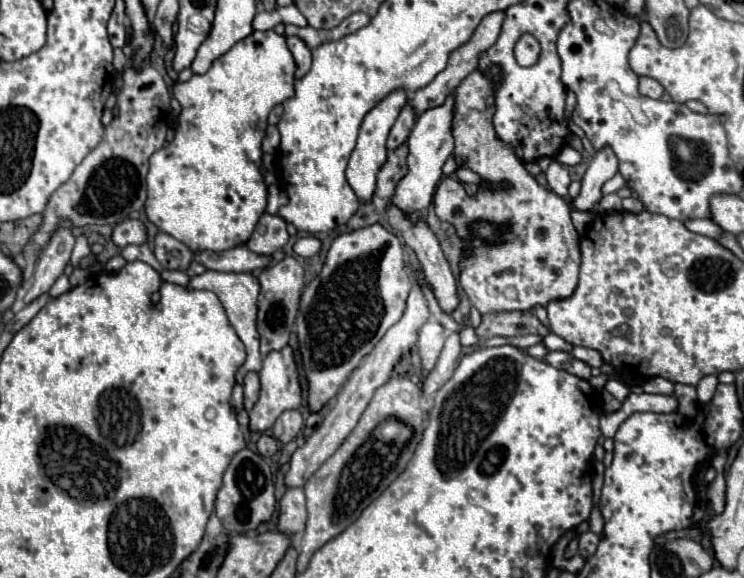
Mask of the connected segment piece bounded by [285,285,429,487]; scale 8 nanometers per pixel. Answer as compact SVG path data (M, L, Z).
M415 285L411 289L411 295L407 299L407 307L405 313L401 317L399 323L395 323L385 337L375 345L375 349L363 359L363 363L351 373L349 381L343 385L343 389L339 391L335 405L331 407L331 411L325 415L321 427L307 439L307 443L303 447L299 447L293 457L291 457L291 467L285 475L285 485L287 487L303 487L307 483L307 479L311 477L311 473L315 473L315 469L319 469L319 465L323 465L323 461L327 461L327 457L331 457L331 453L335 453L335 449L339 449L339 445L347 439L347 435L351 433L351 429L357 425L359 417L363 415L363 411L367 409L375 389L379 389L379 385L385 385L391 375L393 375L393 367L395 363L409 351L413 349L413 345L417 343L417 335L421 325L429 319L429 309L425 305L423 293L419 289L419 285Z

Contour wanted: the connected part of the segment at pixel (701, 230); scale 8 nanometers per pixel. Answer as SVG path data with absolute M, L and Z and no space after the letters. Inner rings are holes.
M687 219L683 223L685 223L685 227L689 231L705 235L705 237L711 237L711 239L715 239L715 237L721 235L721 227L715 221L711 221L711 219Z

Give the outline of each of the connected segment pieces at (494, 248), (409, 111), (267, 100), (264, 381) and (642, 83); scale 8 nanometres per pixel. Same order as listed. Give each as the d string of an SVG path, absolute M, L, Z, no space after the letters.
M473 71L455 89L453 125L455 137L453 159L457 169L467 167L487 181L509 181L507 191L481 189L479 195L469 197L457 179L441 179L435 191L433 207L439 219L455 225L457 233L465 237L473 221L485 219L507 227L503 245L483 245L475 241L475 257L461 263L459 285L469 295L475 309L481 315L487 313L511 313L511 311L535 311L537 305L547 307L551 301L567 299L573 295L579 279L581 251L579 235L571 221L571 207L565 199L543 189L535 177L531 177L523 163L515 157L511 147L495 137L493 125L493 79Z
M405 105L403 111L401 111L401 115L397 117L391 133L389 133L389 139L387 139L387 149L389 149L389 151L395 151L399 145L403 145L403 143L407 141L411 129L413 129L413 125L415 125L415 119L417 119L417 117L415 117L413 107L411 107L411 105Z
M271 29L271 31L253 31L249 37L245 37L245 39L239 41L239 43L235 43L225 55L221 55L221 57L211 65L211 69L209 69L205 75L193 75L187 83L177 83L177 85L173 87L175 99L183 105L183 111L181 111L181 115L179 115L179 125L177 125L177 129L175 129L173 141L171 141L167 147L159 149L159 151L149 159L149 173L147 173L147 203L145 203L145 213L147 213L149 221L159 227L159 231L169 233L171 237L183 241L191 251L197 251L197 249L199 249L199 251L203 251L203 249L209 249L209 251L225 251L225 249L243 245L243 243L251 237L251 233L253 233L253 229L255 229L255 225L257 225L257 221L259 221L259 217L263 215L265 205L267 205L267 187L265 187L263 177L261 177L261 171L259 171L259 167L261 167L261 155L263 155L263 153L261 153L261 139L263 139L263 133L265 133L265 129L267 129L267 115L269 115L269 111L271 111L275 105L279 105L279 103L283 103L285 99L291 99L291 97L295 95L293 83L295 83L295 61L293 61L293 55L291 55L291 51L289 51L287 45L285 45L285 37L277 35L277 33Z
M283 347L281 351L271 351L263 361L259 379L259 401L255 403L255 407L249 413L249 429L263 433L263 431L271 429L271 425L283 411L297 409L301 405L301 387L299 387L299 379L297 379L297 367L293 361L293 351L289 347Z
M641 77L639 79L639 93L645 95L645 97L651 97L651 99L661 99L663 97L663 87L651 79L651 77Z

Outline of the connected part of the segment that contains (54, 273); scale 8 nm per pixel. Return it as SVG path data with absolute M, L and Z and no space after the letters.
M61 227L53 233L51 241L47 243L47 247L43 249L43 253L37 261L33 283L31 283L29 291L25 293L25 297L23 297L23 303L35 301L39 295L47 293L53 287L57 277L63 275L65 267L69 265L73 245L75 245L75 237L69 229Z

